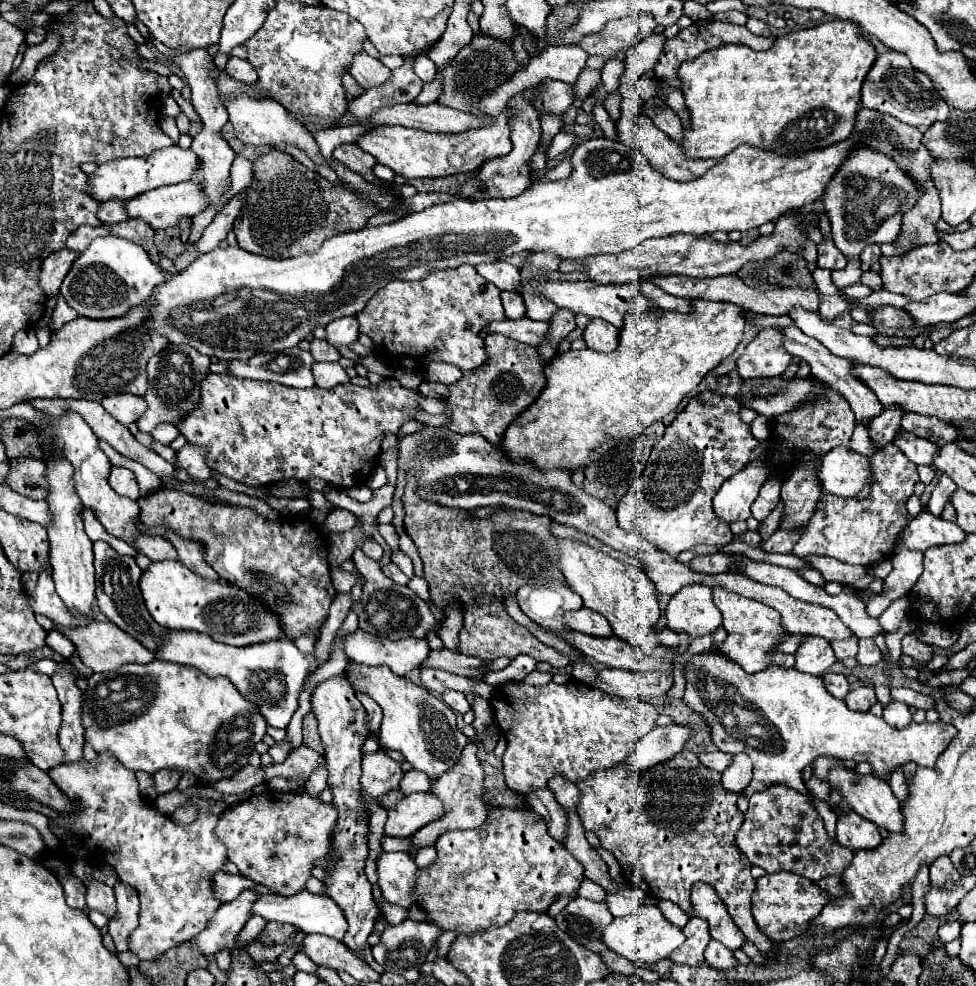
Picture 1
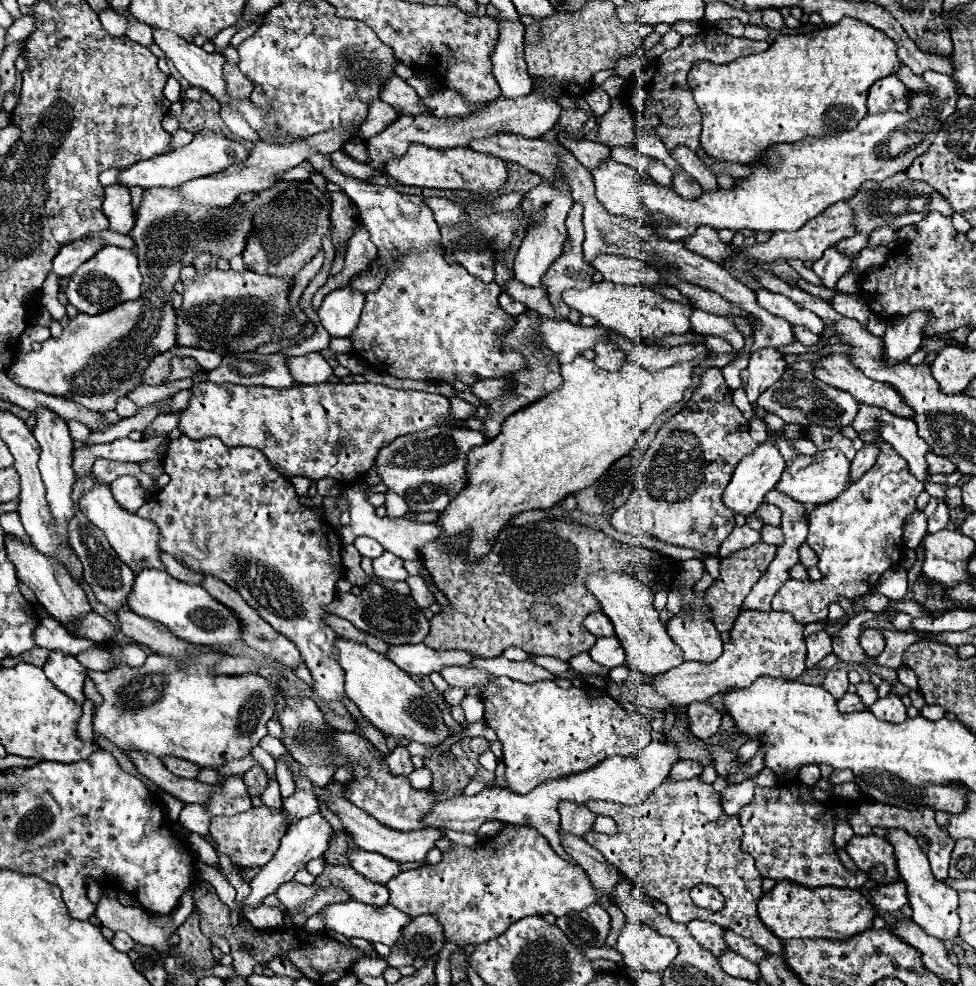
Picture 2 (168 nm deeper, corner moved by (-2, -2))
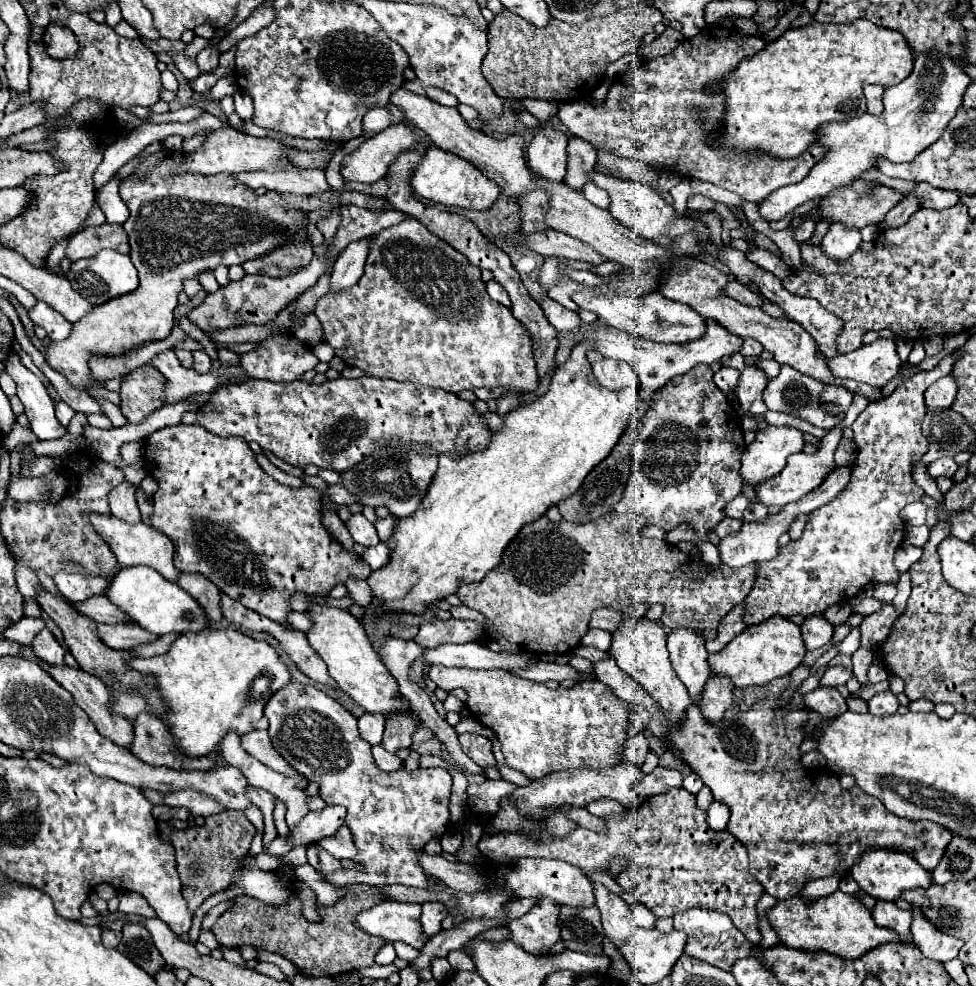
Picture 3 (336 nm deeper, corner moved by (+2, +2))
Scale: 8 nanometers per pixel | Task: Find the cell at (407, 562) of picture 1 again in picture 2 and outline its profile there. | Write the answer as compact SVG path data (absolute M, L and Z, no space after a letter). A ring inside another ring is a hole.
M408 576L406 582L410 587L412 597L421 609L428 608L436 602L434 595L431 593L426 581L422 577Z

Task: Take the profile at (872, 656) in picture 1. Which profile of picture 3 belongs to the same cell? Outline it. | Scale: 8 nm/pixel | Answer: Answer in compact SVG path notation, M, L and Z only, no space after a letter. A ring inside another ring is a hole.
M886 604L878 612L866 616L864 622L860 624L862 648L876 650L888 638L888 634L890 634L890 630L892 630L898 616L900 616L900 612L892 604Z

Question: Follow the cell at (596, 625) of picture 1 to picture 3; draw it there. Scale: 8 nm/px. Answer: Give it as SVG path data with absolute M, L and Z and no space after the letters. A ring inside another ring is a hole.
M612 608L594 610L592 618L590 618L592 628L600 628L600 630L608 630L608 632L614 632L618 622L620 622L620 614L616 610L612 610Z

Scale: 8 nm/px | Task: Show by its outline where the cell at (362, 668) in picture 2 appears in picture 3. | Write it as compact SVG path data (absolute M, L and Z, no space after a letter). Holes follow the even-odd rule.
M314 604L308 614L314 622L314 626L306 632L308 642L322 656L330 676L336 680L342 692L346 692L358 706L364 708L364 712L370 714L390 716L392 712L410 712L410 702L402 696L396 678L380 662L364 626L348 610L322 608Z

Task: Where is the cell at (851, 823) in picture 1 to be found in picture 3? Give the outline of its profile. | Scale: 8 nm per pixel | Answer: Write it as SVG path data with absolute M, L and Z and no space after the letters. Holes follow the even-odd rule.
M868 848L868 852L860 854L860 860L852 866L850 874L866 894L878 900L896 900L902 890L918 888L918 886L928 888L932 884L930 874L920 864L916 864L912 856L908 856L906 852L890 850L890 848Z

